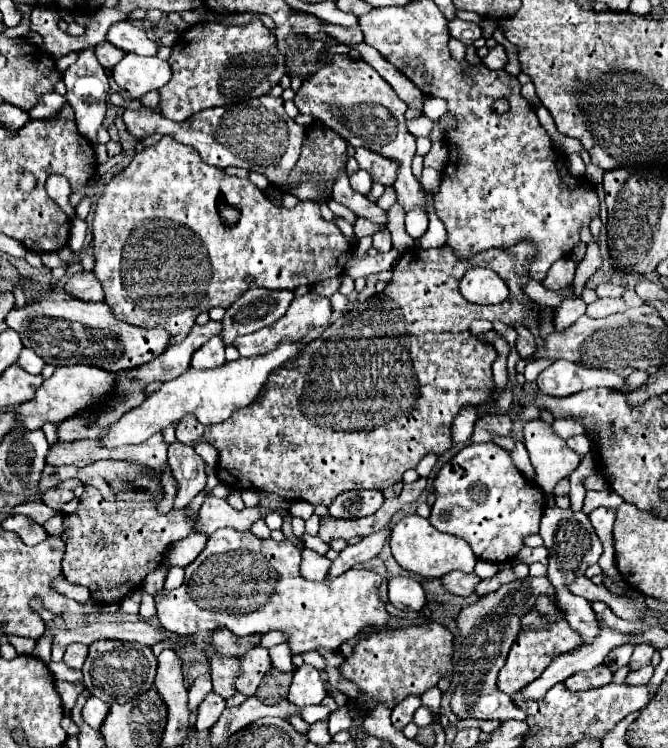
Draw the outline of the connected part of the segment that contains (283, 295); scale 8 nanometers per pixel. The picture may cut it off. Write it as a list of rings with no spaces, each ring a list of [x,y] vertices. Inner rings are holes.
[[[252,286],[226,310],[222,320],[224,342],[232,344],[238,336],[272,326],[286,314],[292,298],[292,290],[266,290]]]

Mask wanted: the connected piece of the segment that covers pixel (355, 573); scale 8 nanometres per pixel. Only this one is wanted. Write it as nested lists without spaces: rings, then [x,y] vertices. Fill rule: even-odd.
[[[220,528],[208,536],[206,548],[200,556],[186,566],[186,578],[180,588],[164,594],[158,592],[154,596],[160,624],[176,632],[178,636],[190,636],[198,632],[214,632],[220,628],[228,628],[236,636],[252,636],[266,634],[272,630],[280,630],[288,636],[288,648],[292,656],[308,652],[308,650],[338,650],[344,642],[354,640],[366,628],[386,628],[390,624],[390,614],[386,606],[380,602],[376,590],[380,584],[380,576],[370,570],[348,570],[332,580],[324,578],[320,582],[306,580],[300,574],[300,550],[290,544],[290,540],[274,542],[256,538],[252,532],[240,532],[236,528]]]

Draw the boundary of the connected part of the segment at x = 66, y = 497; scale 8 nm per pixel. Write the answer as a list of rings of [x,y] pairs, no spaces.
[[[54,488],[52,492],[46,492],[44,496],[42,496],[42,500],[44,500],[44,504],[46,506],[50,506],[50,508],[54,508],[54,510],[60,510],[66,502],[70,502],[74,498],[74,492],[72,490],[64,490],[64,488]]]

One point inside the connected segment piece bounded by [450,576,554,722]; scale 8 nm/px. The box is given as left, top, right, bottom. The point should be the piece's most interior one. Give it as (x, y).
(488, 628)

